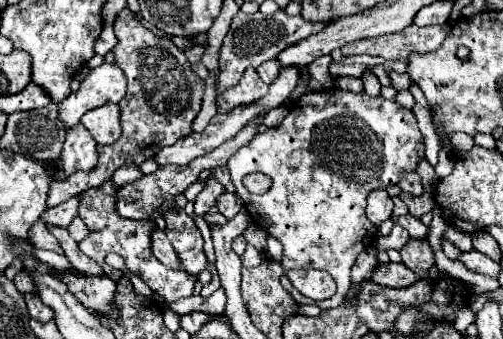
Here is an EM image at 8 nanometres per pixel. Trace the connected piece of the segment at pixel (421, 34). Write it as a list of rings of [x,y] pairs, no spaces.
[[[433,25],[433,27],[405,27],[403,31],[371,37],[363,41],[355,41],[345,45],[341,51],[345,57],[349,55],[377,55],[389,61],[407,61],[411,53],[429,53],[435,51],[443,39],[447,37],[451,25]]]

